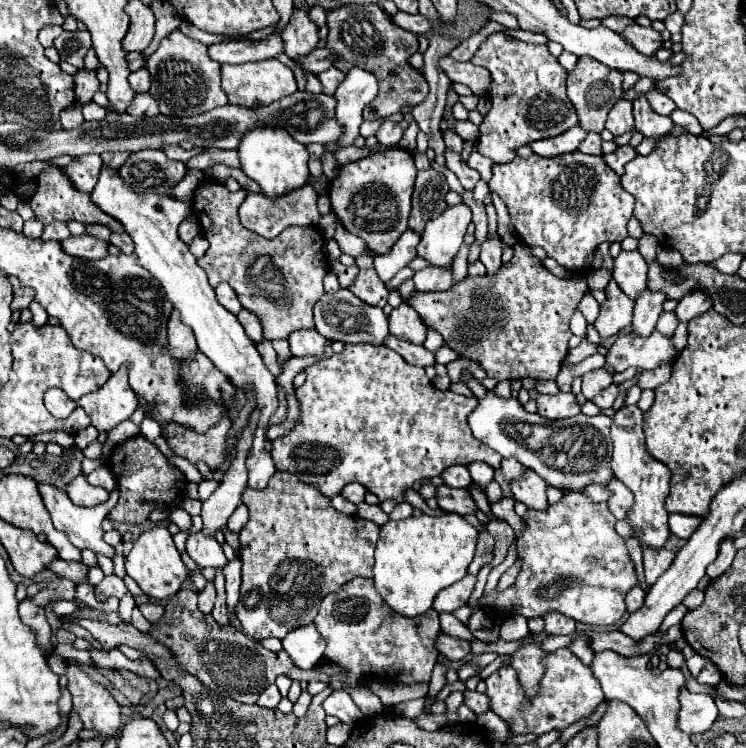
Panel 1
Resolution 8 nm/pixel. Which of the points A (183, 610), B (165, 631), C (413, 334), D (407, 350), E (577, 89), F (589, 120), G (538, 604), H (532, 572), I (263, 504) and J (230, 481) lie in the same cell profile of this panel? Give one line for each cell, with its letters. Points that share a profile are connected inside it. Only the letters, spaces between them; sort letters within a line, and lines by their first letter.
A B
C
D
E F
G H
I
J

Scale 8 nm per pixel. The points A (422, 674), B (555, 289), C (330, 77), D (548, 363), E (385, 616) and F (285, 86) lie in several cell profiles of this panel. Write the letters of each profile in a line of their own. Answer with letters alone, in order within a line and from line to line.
A E
B D
C
F

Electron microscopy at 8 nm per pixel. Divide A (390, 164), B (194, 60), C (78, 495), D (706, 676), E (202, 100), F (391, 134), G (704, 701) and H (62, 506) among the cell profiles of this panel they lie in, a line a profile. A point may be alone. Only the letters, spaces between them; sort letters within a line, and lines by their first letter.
A
B E
C
D
F
G
H

